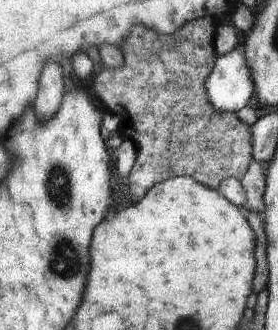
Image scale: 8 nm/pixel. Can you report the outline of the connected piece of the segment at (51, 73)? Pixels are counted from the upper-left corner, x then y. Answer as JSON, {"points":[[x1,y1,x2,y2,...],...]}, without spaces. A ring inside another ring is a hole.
{"points":[[58,63,46,65,44,77,38,85,38,97,34,103,35,114,40,122,47,122,57,116,66,93,64,73]]}

